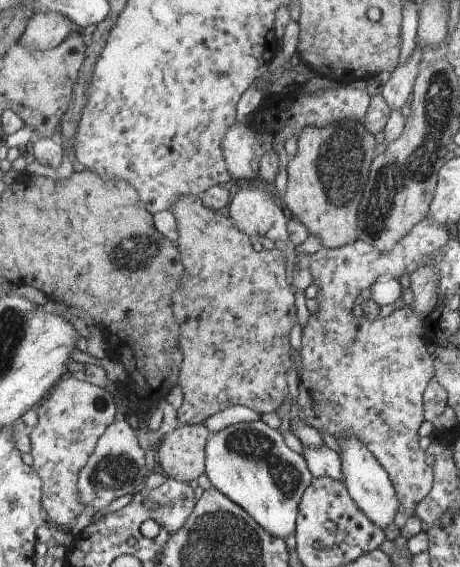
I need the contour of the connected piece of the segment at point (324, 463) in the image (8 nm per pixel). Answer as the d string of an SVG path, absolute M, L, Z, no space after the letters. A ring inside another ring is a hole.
M303 443L301 445L303 449L302 455L306 458L307 465L315 478L329 476L344 481L340 453L333 451L332 447L325 444L318 448L305 447Z

